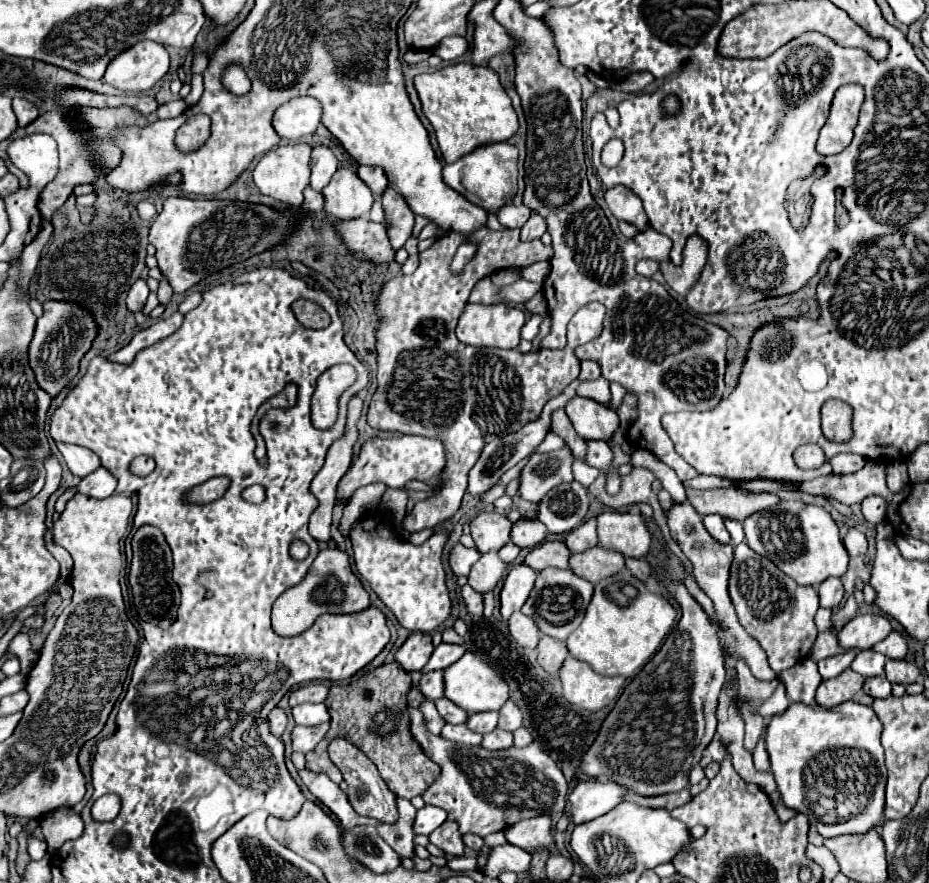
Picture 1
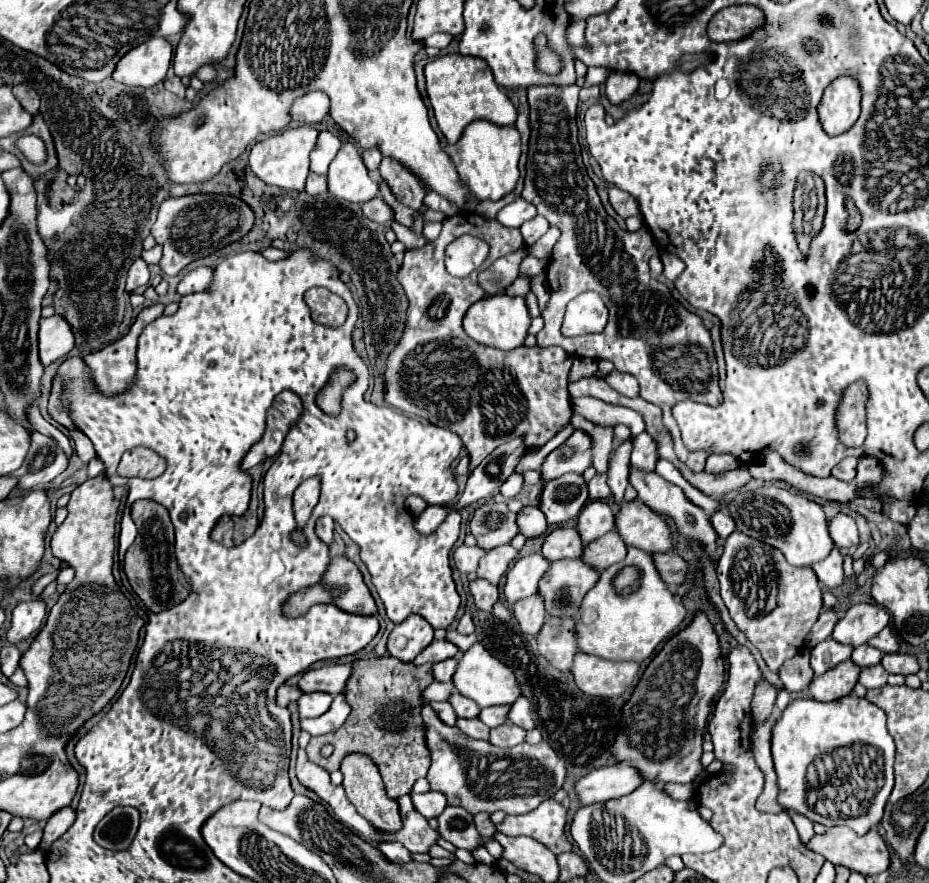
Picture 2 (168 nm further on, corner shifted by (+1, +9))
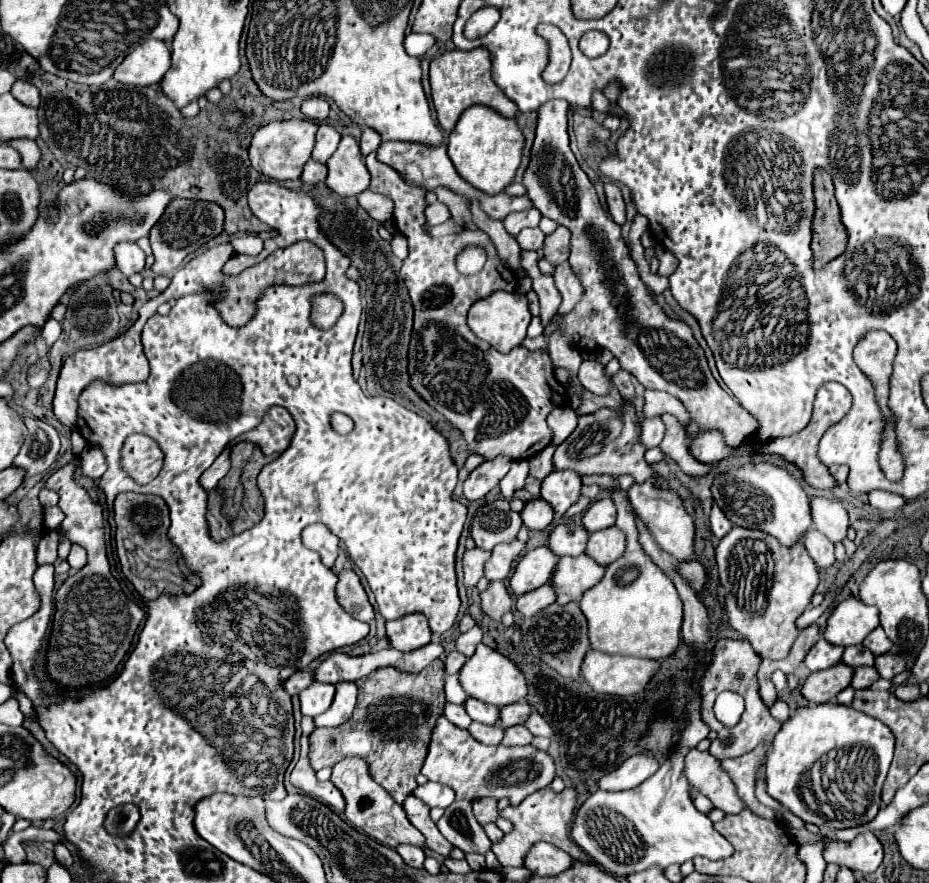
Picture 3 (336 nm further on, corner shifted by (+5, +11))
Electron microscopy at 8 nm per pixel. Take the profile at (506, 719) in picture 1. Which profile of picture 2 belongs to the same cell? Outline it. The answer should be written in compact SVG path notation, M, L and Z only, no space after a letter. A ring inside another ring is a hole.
M520 696L520 698L512 704L512 710L510 710L510 722L518 724L518 726L522 726L524 730L534 730L534 728L536 728L536 724L534 724L534 720L532 720L530 712L528 712L528 706L530 706L528 698Z

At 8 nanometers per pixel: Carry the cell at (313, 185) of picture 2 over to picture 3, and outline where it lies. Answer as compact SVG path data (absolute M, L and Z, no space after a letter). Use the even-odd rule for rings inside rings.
M308 160L300 178L302 178L302 182L308 182L308 184L324 182L326 180L326 164L318 164L314 160Z

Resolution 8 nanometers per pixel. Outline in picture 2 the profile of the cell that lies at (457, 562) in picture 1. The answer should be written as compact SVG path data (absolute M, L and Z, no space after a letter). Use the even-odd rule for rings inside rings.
M460 546L454 550L454 562L456 562L456 568L462 572L462 574L470 574L470 572L476 572L478 568L478 562L480 558L484 556L486 552L478 546L470 548L470 546Z

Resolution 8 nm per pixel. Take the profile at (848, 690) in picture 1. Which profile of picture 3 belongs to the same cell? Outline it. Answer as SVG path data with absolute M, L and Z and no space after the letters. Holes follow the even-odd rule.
M844 662L830 666L826 670L814 672L806 678L806 682L802 684L802 696L810 702L810 704L824 704L824 702L834 702L836 694L840 690L844 690L850 680L852 680L852 668L846 666Z

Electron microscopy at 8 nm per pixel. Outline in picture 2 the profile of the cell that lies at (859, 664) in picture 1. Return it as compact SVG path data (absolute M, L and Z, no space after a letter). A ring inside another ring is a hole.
M862 644L862 646L854 648L854 652L852 652L852 660L854 660L860 668L874 666L874 664L880 664L880 660L882 660L882 652L880 652L878 648L872 648L870 644Z

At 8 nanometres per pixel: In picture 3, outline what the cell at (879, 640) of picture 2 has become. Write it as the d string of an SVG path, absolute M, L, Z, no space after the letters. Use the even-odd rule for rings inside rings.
M878 626L876 630L872 630L862 644L864 644L866 648L870 648L876 656L878 656L878 654L884 654L884 652L890 650L890 646L892 646L892 642L890 642L890 638L886 636L886 632L884 632L882 626Z

